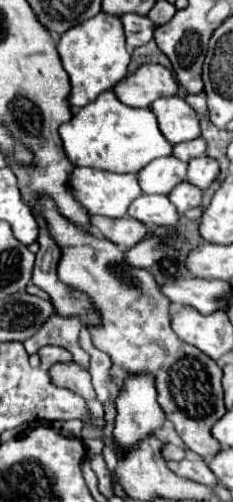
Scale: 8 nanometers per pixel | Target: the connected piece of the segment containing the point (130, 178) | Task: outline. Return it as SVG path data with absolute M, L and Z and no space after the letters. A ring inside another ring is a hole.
M76 167L68 179L68 191L78 199L78 203L88 211L88 215L102 215L102 217L126 217L128 205L142 193L138 187L136 175L118 175L90 167Z

